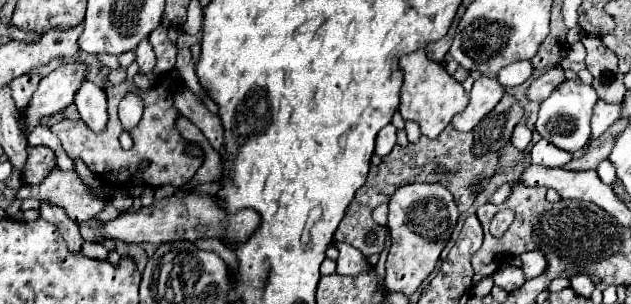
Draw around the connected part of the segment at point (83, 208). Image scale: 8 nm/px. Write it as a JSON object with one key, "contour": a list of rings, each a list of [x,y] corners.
{"contour":[[[53,168],[37,186],[21,186],[17,198],[35,198],[47,204],[55,204],[63,208],[65,214],[77,224],[89,222],[107,206],[103,198],[91,198],[91,194],[87,194],[87,186],[79,182],[75,172],[65,172],[59,168]]]}

